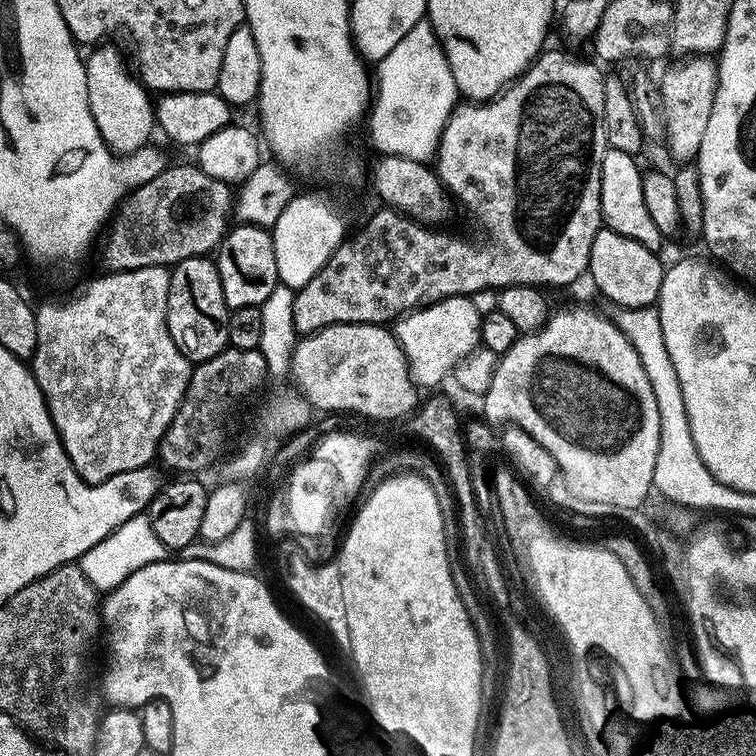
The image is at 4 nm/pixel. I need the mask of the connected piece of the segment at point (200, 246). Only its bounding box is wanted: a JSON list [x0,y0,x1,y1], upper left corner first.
[104,166,234,273]

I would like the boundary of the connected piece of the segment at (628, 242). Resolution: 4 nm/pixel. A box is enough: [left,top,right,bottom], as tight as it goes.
[590,227,666,309]

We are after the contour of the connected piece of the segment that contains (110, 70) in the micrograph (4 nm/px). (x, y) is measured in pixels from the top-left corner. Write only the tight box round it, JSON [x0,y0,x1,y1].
[87,50,157,158]

